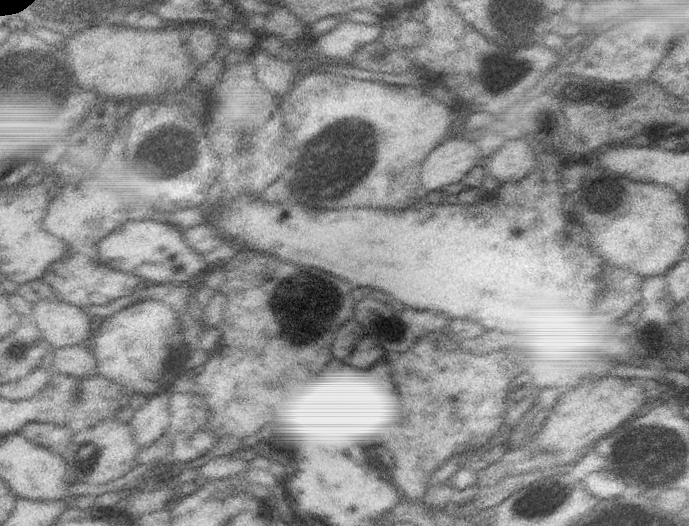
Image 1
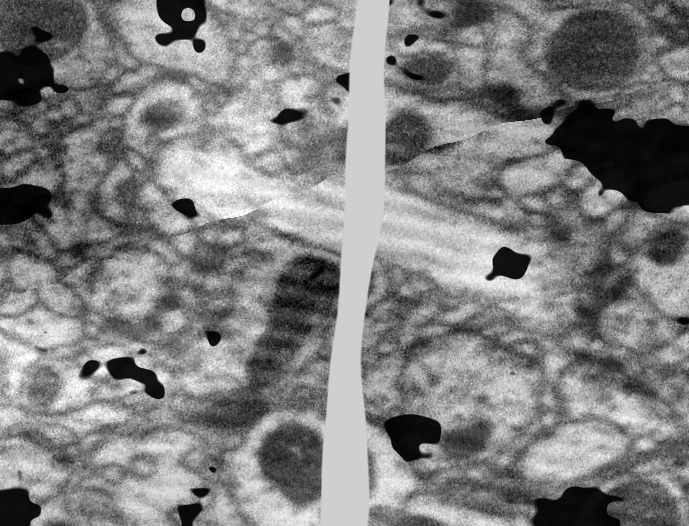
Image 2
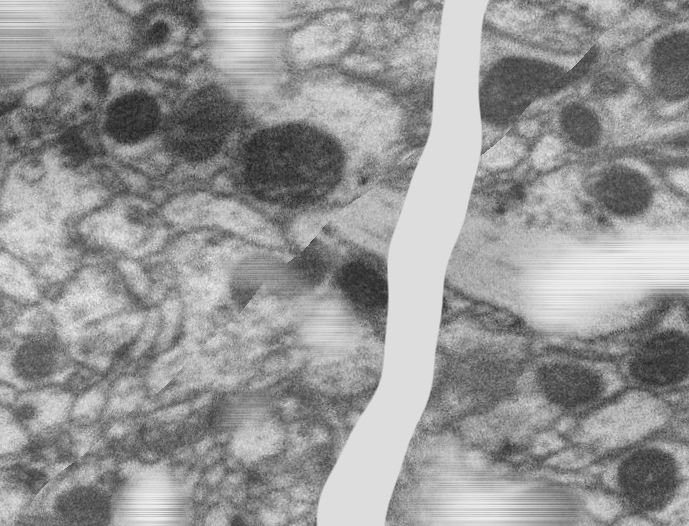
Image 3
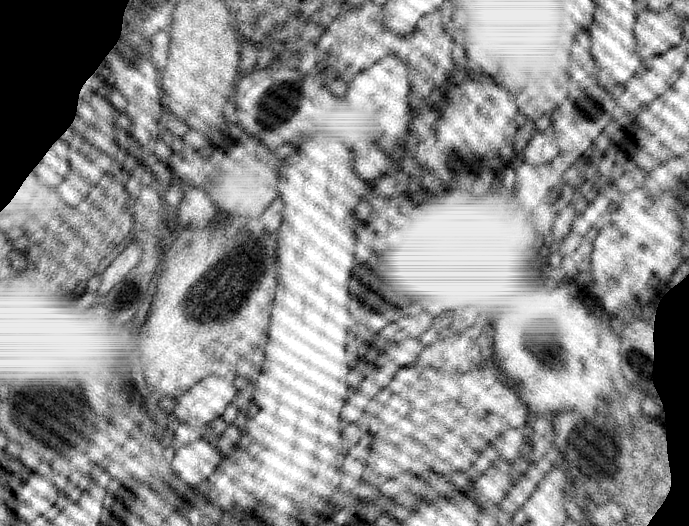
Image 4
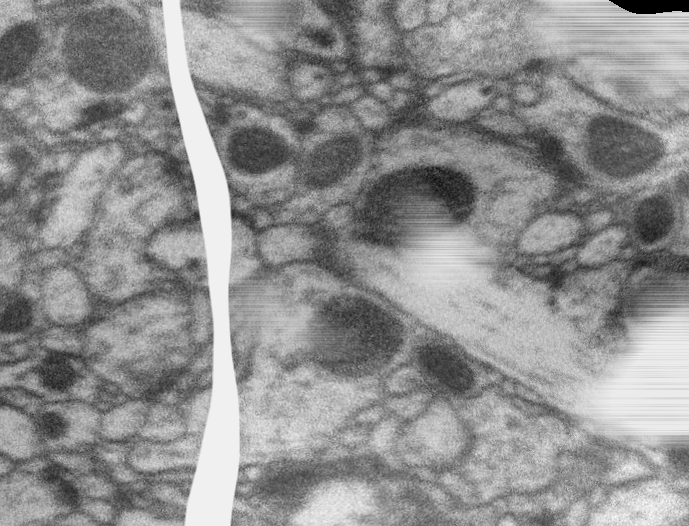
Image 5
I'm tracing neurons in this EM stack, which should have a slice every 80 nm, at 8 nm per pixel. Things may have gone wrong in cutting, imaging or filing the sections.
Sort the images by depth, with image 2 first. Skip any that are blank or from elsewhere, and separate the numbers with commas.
2, 4, 1, 5, 3

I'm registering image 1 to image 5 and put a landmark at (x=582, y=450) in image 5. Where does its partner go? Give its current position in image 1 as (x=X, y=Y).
(x=532, y=374)

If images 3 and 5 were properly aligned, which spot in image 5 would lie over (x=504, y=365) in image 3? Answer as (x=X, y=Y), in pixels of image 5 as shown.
(x=540, y=442)

